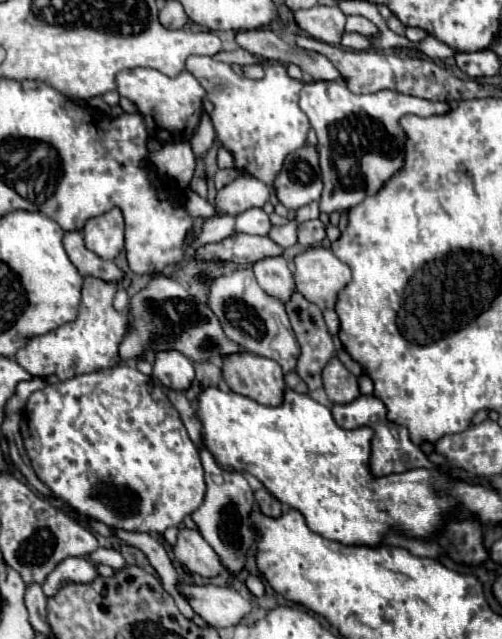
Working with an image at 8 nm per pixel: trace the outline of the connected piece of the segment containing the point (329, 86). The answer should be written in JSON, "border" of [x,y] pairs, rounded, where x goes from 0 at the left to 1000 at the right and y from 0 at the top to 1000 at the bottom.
{"border":[[[614,128],[598,144],[598,169],[618,185],[622,200],[633,213],[633,241],[637,241],[637,263],[641,263],[641,282],[645,282],[645,300],[637,310],[637,329],[649,335],[661,332],[693,332],[697,326],[713,322],[725,310],[745,307],[769,282],[777,282],[785,272],[793,272],[805,263],[805,225],[809,225],[809,207],[801,207],[797,185],[809,178],[829,182],[880,182],[896,175],[896,166],[888,160],[857,160],[825,150],[805,150],[781,141],[761,141],[749,147],[705,147],[689,138],[681,128]]]}

